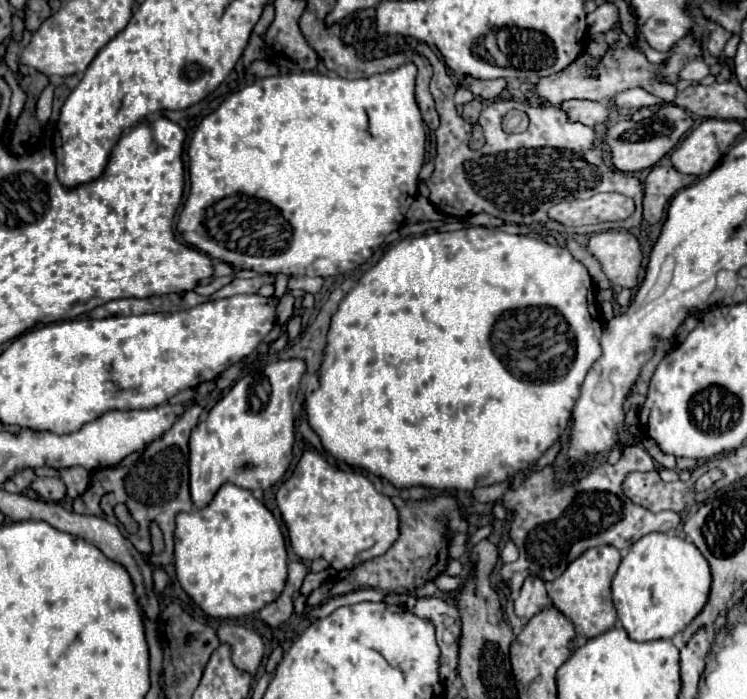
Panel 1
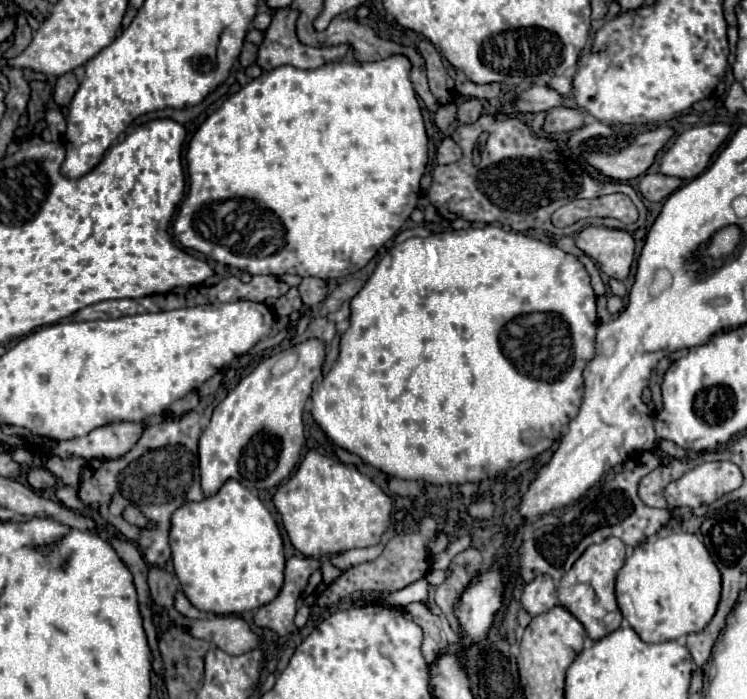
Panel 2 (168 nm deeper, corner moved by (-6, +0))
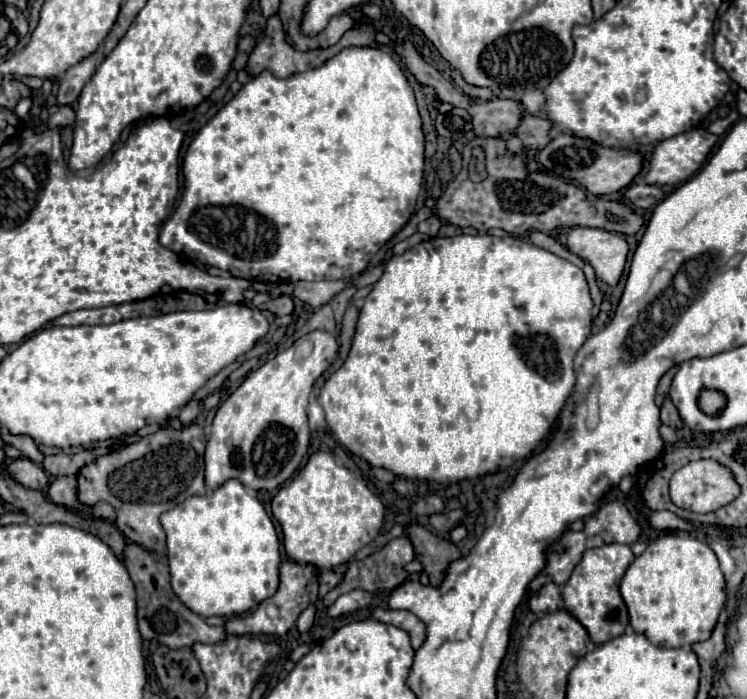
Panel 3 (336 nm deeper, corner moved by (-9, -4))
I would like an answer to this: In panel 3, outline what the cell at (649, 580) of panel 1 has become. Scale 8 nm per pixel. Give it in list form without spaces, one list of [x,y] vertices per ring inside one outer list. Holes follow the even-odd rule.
[[[665,534],[653,540],[647,550],[637,556],[621,580],[621,596],[629,610],[629,620],[635,632],[645,634],[651,644],[661,648],[677,648],[707,640],[717,624],[719,612],[725,604],[725,578],[719,568],[715,552],[697,538],[683,538]]]

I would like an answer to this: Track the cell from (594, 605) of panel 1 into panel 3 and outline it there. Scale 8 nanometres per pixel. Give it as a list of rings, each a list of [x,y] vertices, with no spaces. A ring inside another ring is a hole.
[[[617,542],[605,544],[601,548],[591,548],[583,554],[583,560],[575,566],[571,578],[561,590],[564,608],[560,610],[567,610],[571,616],[575,616],[587,628],[595,644],[603,644],[625,632],[629,616],[627,606],[619,594],[619,582],[633,558],[635,556],[631,548]]]

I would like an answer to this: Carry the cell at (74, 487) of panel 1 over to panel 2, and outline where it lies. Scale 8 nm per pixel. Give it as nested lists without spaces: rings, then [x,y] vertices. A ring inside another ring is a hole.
[[[50,456],[48,462],[46,462],[46,468],[64,484],[72,486],[72,488],[78,488],[80,484],[80,470],[82,466],[86,464],[84,458],[80,456],[72,456],[72,458],[66,458],[62,460],[60,456]]]

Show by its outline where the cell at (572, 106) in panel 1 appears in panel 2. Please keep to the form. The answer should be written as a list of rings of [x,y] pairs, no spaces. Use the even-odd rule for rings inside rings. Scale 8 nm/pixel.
[[[558,106],[558,108],[548,110],[542,130],[544,130],[546,134],[572,132],[572,130],[576,130],[576,128],[580,128],[580,126],[582,126],[582,120],[584,120],[584,112]]]

